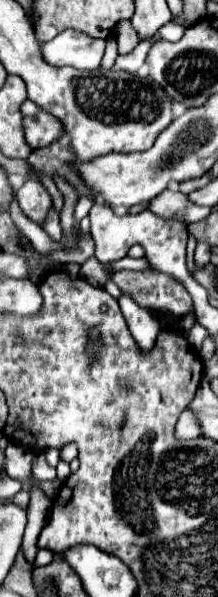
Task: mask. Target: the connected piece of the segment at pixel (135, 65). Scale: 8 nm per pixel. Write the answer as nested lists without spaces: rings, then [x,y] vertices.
[[[150,37],[150,39],[146,39],[146,41],[140,41],[134,51],[130,51],[130,53],[126,53],[126,55],[120,55],[120,57],[116,59],[116,68],[124,69],[124,71],[128,71],[128,73],[135,74],[136,71],[142,67],[142,63],[145,62],[150,47],[152,47],[158,39],[160,39],[160,37]]]

